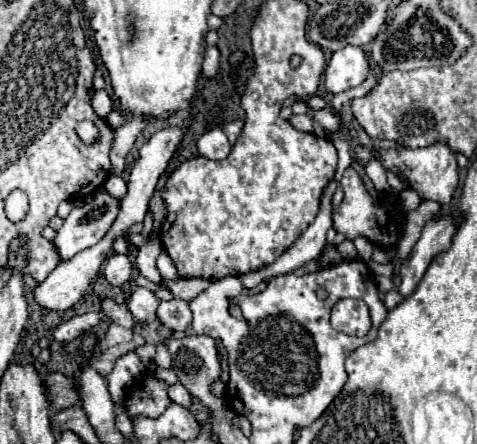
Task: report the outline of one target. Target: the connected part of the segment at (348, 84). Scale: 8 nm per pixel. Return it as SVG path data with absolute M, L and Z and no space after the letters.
M346 46L332 54L324 70L324 86L328 92L338 94L360 86L368 76L368 58L362 48Z

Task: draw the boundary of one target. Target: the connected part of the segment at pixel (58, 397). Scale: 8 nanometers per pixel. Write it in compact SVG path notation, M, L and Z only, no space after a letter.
M54 372L48 380L48 394L50 404L54 410L64 410L70 406L76 406L80 402L80 392L76 392L76 378Z

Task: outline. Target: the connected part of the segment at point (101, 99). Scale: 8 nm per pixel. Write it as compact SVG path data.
M98 90L94 94L94 98L92 98L92 106L94 106L98 116L106 118L112 112L112 98L110 98L110 94L106 90Z

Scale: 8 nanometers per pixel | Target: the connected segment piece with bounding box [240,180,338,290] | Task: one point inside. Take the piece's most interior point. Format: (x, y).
(309, 245)

